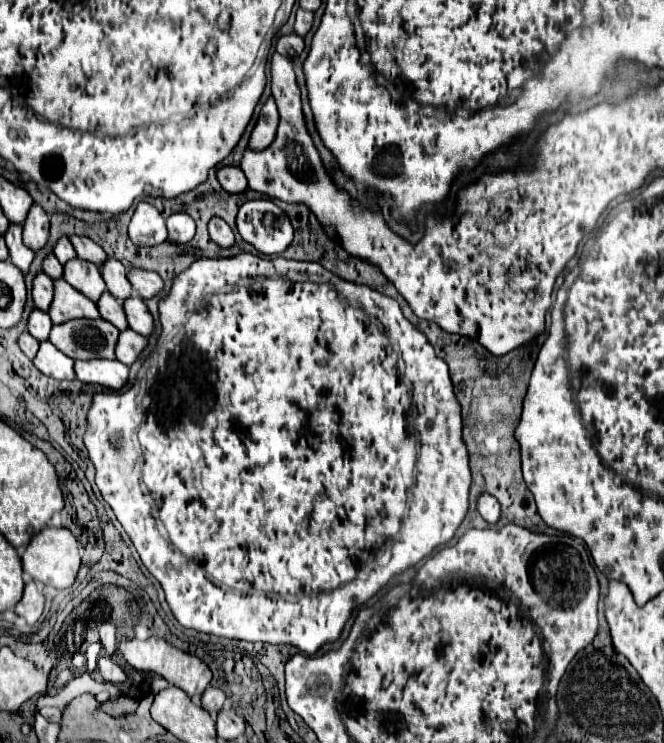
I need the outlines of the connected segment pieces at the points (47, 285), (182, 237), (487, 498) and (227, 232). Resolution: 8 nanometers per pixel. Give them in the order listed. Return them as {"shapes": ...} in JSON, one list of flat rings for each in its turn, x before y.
{"shapes":[[[40,272,40,274,34,278,32,298,34,298,34,304,36,304,38,310,48,312,50,302,52,302,52,298,54,298,54,282,52,282,52,278,48,278,44,272]],[[172,214,166,220,166,228,168,228,168,240,174,244,186,244,194,238,196,232,196,224,188,214]],[[482,492,482,494,478,496,476,506,478,506,480,516,482,516,486,522,494,524,494,522,500,518,500,504,498,504,498,500,496,500,494,496,490,496,488,492]],[[212,218,208,224,208,232,210,232,210,238,218,246,222,246,222,248,234,246,234,232,230,230,230,226,222,218]]]}

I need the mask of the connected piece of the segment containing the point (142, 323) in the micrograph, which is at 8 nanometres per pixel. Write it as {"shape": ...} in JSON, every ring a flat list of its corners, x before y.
{"shape":[[128,298,124,302,124,310,126,310,128,324,132,330,136,330,138,334,144,334,144,336,150,336,154,332,154,328,156,328,154,318,150,316,142,298]]}

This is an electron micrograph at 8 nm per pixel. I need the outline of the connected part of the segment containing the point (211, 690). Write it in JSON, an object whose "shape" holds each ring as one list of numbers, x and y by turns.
{"shape":[[208,686,206,692,202,694,202,708,208,712,218,712,224,706,224,700,226,700,226,694,220,688]]}

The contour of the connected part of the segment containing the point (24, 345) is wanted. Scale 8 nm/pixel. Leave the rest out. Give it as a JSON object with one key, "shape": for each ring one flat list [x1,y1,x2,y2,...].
{"shape":[[24,332,22,336,20,336,20,348,22,348,22,352,30,358,30,360,34,360,34,356,36,356,36,352,38,352,38,346,40,346,40,342,34,338,34,336,30,336,28,332]]}

